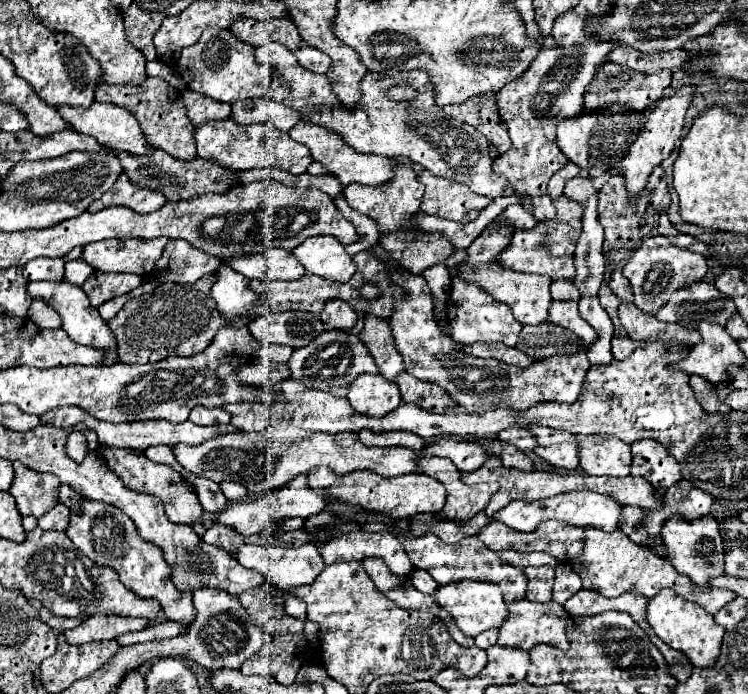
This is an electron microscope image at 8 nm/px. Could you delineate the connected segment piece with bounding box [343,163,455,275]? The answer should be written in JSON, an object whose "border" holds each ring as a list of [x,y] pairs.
{"border":[[[399,163],[393,167],[393,171],[395,171],[395,175],[389,181],[389,185],[381,185],[381,187],[349,185],[343,189],[343,193],[353,209],[357,209],[359,213],[365,213],[373,221],[377,221],[379,233],[383,235],[383,237],[379,237],[379,245],[391,255],[391,259],[399,261],[403,269],[407,269],[415,275],[423,275],[423,271],[427,271],[429,267],[443,263],[455,251],[455,247],[443,233],[415,235],[419,231],[417,231],[417,227],[411,225],[413,223],[411,219],[413,219],[413,215],[421,213],[419,207],[421,207],[421,197],[423,197],[425,189],[423,189],[423,185],[419,185],[417,175],[411,167]]]}

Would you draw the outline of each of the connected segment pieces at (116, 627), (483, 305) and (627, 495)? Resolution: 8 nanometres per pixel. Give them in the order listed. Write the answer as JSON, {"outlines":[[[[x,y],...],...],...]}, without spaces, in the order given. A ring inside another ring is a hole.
{"outlines":[[[[93,615],[85,619],[81,625],[75,629],[65,631],[65,641],[71,645],[83,645],[91,641],[101,641],[101,639],[115,639],[123,633],[129,631],[141,631],[149,625],[147,619],[137,619],[137,617],[123,617],[123,615]]],[[[459,249],[455,251],[447,261],[445,267],[451,273],[453,285],[451,285],[451,297],[447,301],[447,321],[453,329],[453,341],[459,345],[471,345],[475,341],[485,341],[485,343],[505,343],[505,345],[515,345],[517,337],[521,333],[521,323],[513,317],[513,311],[505,303],[491,301],[491,295],[485,293],[479,285],[473,285],[465,279],[459,277],[459,265],[467,261],[467,251]]],[[[605,477],[605,485],[601,479],[593,479],[593,491],[613,497],[619,505],[637,505],[645,509],[661,509],[663,505],[653,497],[653,485],[643,477]]]]}

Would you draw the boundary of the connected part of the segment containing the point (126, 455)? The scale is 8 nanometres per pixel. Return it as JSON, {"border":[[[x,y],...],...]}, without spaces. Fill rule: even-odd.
{"border":[[[101,445],[99,449],[103,451],[103,457],[105,457],[107,465],[125,481],[125,485],[129,489],[161,497],[161,501],[165,505],[167,519],[171,523],[185,523],[185,525],[189,525],[189,523],[203,523],[203,507],[201,507],[199,499],[197,499],[197,493],[183,485],[183,479],[175,473],[175,469],[169,469],[169,465],[153,463],[143,453],[137,453],[137,451],[113,449],[109,445]]]}

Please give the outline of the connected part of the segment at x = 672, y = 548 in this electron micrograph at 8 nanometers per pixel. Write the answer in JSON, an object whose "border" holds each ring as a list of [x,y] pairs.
{"border":[[[681,515],[669,517],[661,535],[669,549],[669,561],[679,571],[691,577],[699,587],[709,587],[709,579],[723,573],[723,537],[719,533],[719,523],[715,517],[701,517],[695,521],[685,521]]]}

